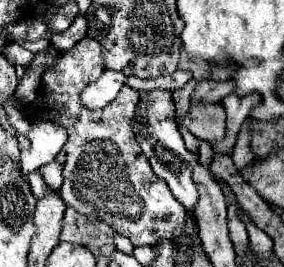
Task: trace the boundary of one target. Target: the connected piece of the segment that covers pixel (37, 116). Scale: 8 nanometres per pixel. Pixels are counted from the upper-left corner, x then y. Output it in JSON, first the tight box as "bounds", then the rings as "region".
{"bounds":[25,37,193,247],"region":[[[89,37],[75,43],[69,51],[59,53],[55,65],[43,73],[37,99],[33,101],[35,103],[25,109],[25,116],[30,121],[51,121],[51,123],[63,127],[69,135],[67,143],[61,149],[67,155],[67,159],[65,159],[65,167],[63,167],[65,181],[59,191],[59,197],[63,199],[63,203],[67,207],[73,207],[77,213],[107,223],[115,233],[125,235],[133,245],[151,245],[153,247],[155,241],[159,241],[159,237],[175,237],[175,235],[183,237],[185,225],[193,223],[193,219],[185,211],[185,207],[171,195],[167,183],[163,183],[163,179],[159,179],[151,171],[151,165],[147,163],[147,157],[143,155],[143,151],[137,143],[135,131],[131,127],[133,117],[135,117],[135,107],[139,103],[139,93],[133,87],[125,85],[121,89],[119,97],[103,109],[91,111],[91,109],[83,107],[83,103],[81,103],[83,87],[97,81],[103,71],[103,55],[101,53],[103,53],[103,47],[99,49],[99,43]]]}

